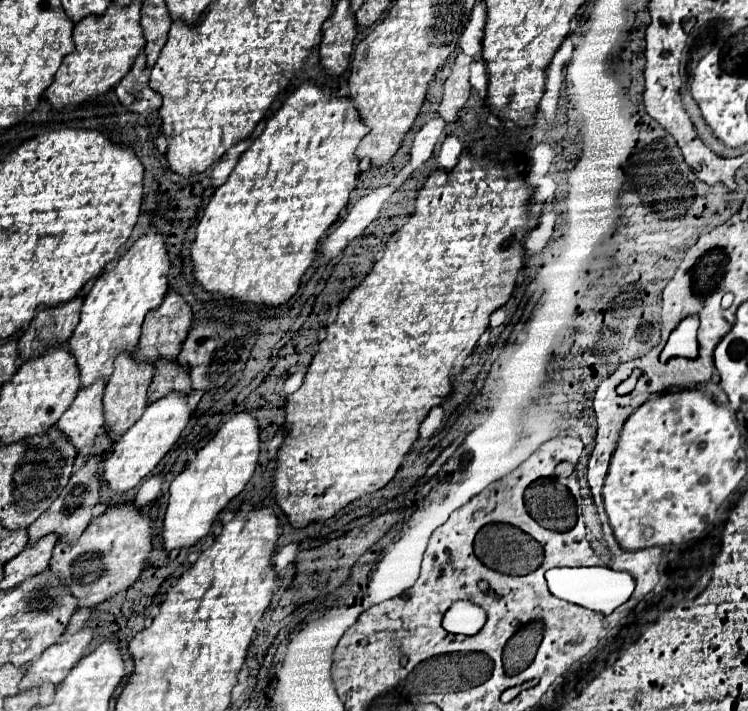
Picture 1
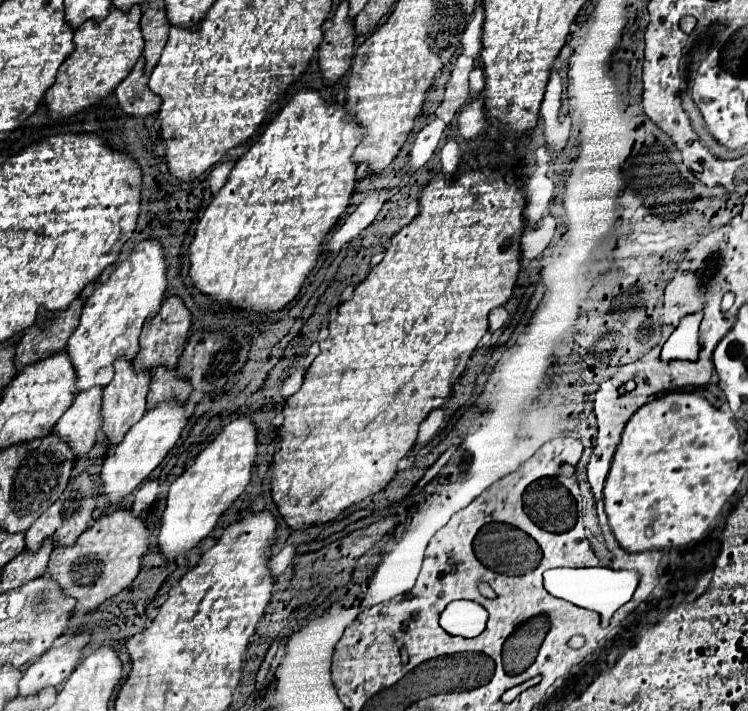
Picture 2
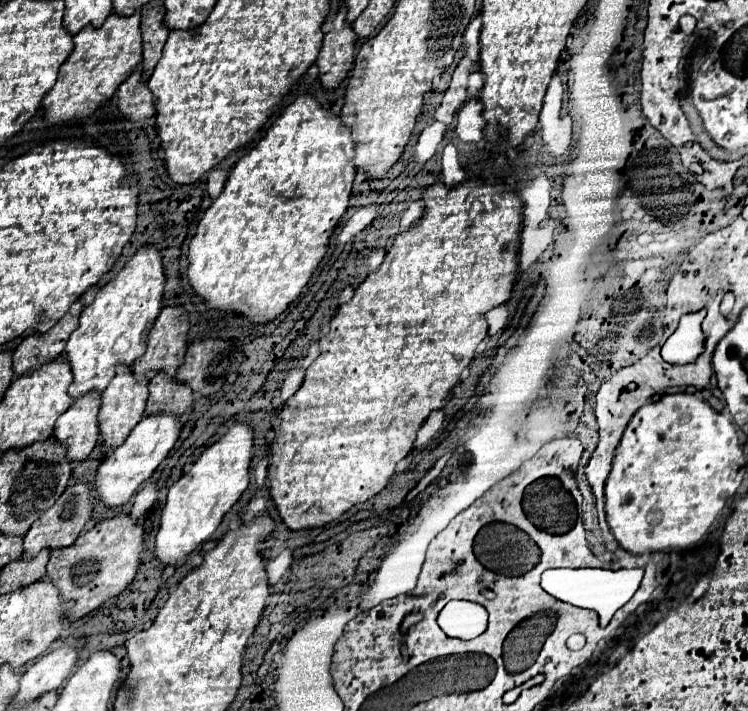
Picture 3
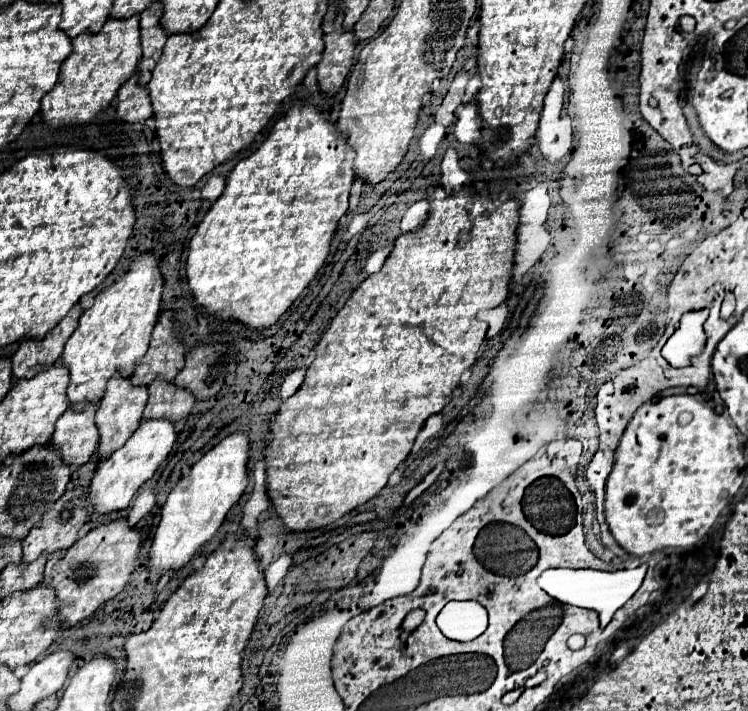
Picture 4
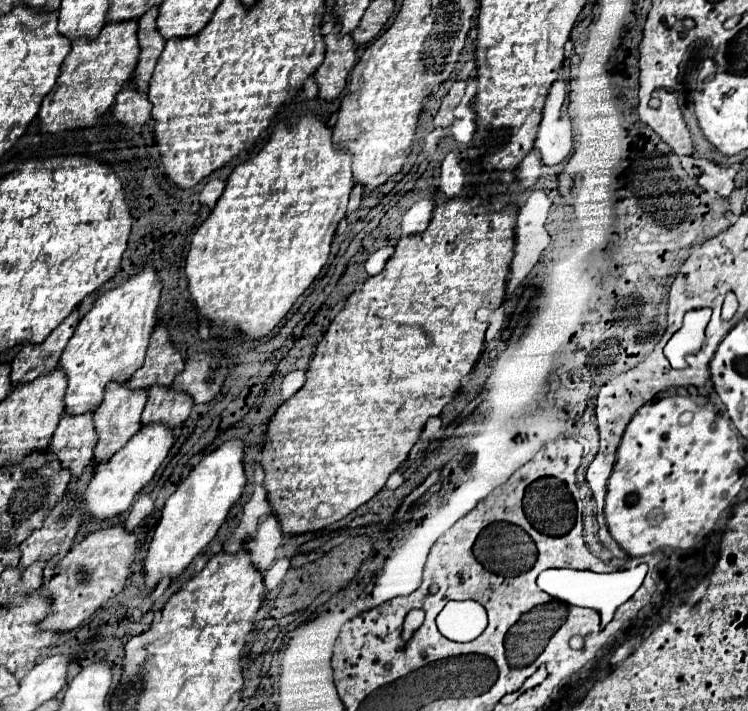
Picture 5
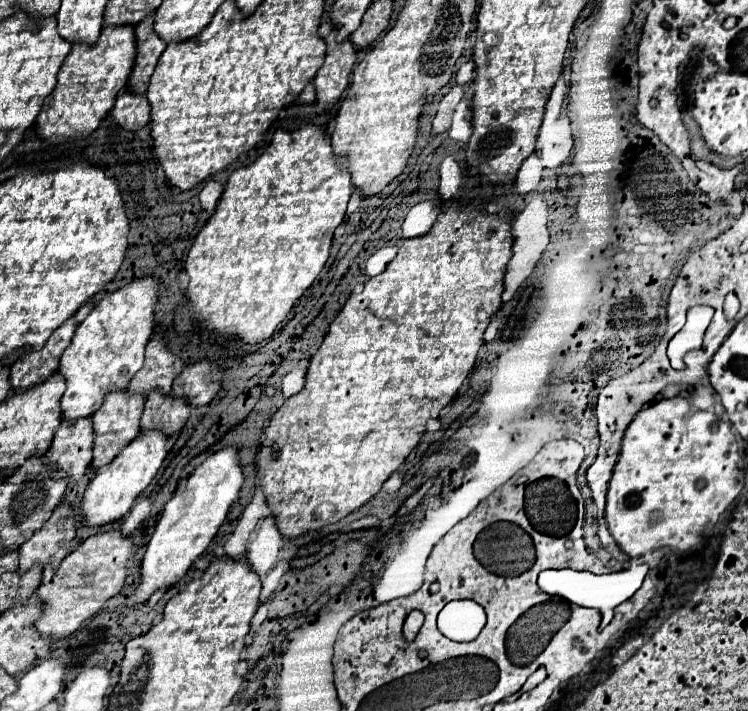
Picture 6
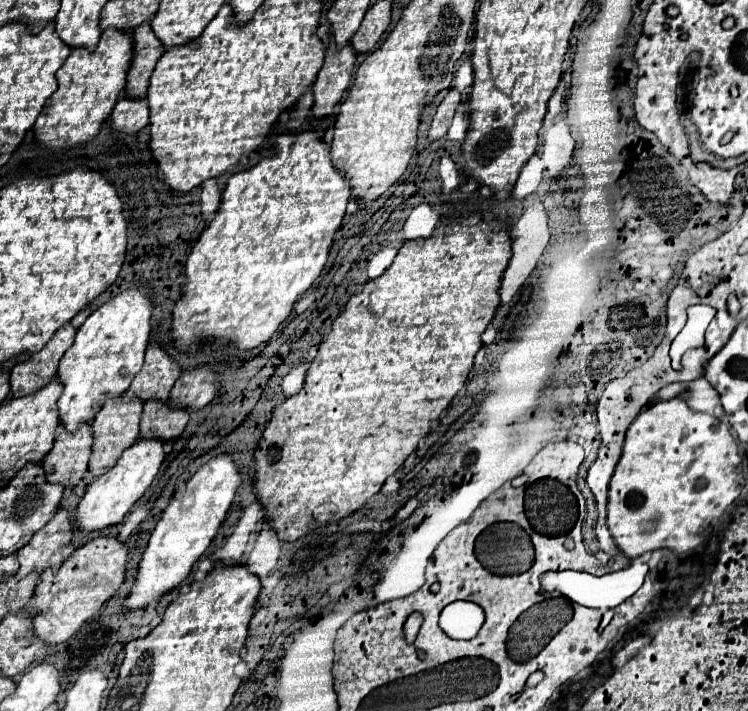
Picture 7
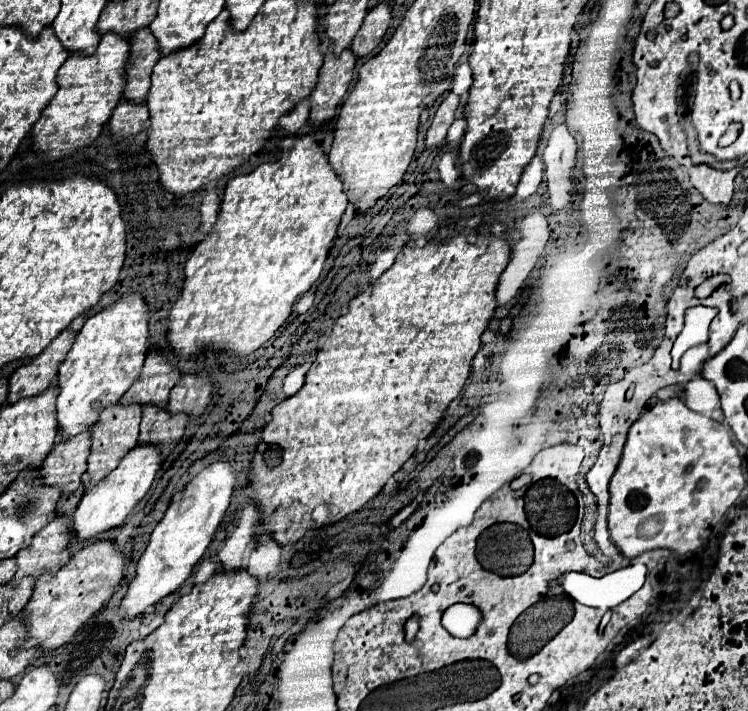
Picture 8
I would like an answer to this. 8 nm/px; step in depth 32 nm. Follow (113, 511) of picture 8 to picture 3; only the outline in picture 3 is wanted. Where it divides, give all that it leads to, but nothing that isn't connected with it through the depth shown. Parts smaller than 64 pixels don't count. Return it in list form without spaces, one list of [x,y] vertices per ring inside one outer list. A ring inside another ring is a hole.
[[[160,410],[156,414],[144,416],[136,428],[128,434],[122,446],[112,450],[100,464],[94,486],[96,492],[94,498],[102,500],[106,506],[122,506],[130,500],[130,496],[138,490],[138,486],[152,476],[152,472],[158,468],[158,464],[168,456],[168,452],[174,448],[178,436],[182,430],[182,414]]]

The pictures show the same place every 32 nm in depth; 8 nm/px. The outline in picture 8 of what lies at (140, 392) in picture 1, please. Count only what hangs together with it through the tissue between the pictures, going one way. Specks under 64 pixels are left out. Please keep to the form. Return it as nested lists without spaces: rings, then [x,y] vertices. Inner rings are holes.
[[[122,402],[108,404],[100,412],[98,422],[92,426],[92,454],[88,458],[88,478],[86,478],[88,486],[96,484],[112,468],[116,468],[116,464],[120,462],[124,452],[128,452],[130,448],[134,448],[138,444],[140,416],[142,416],[142,406],[140,404],[122,404]]]

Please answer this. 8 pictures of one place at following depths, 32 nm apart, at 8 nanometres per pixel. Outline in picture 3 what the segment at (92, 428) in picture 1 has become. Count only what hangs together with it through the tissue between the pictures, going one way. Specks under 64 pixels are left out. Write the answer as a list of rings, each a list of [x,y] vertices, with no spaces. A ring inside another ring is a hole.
[[[88,392],[74,400],[74,404],[56,420],[54,436],[62,440],[70,460],[86,460],[98,440],[98,410],[100,394]]]

